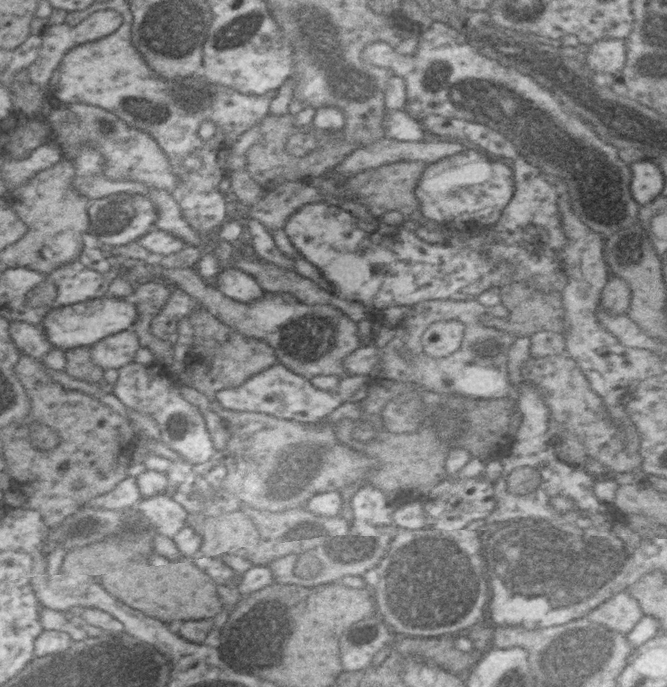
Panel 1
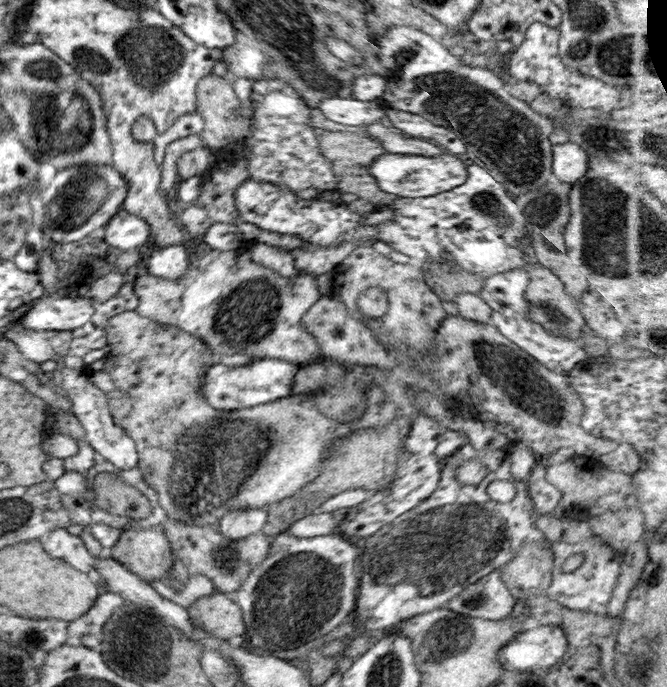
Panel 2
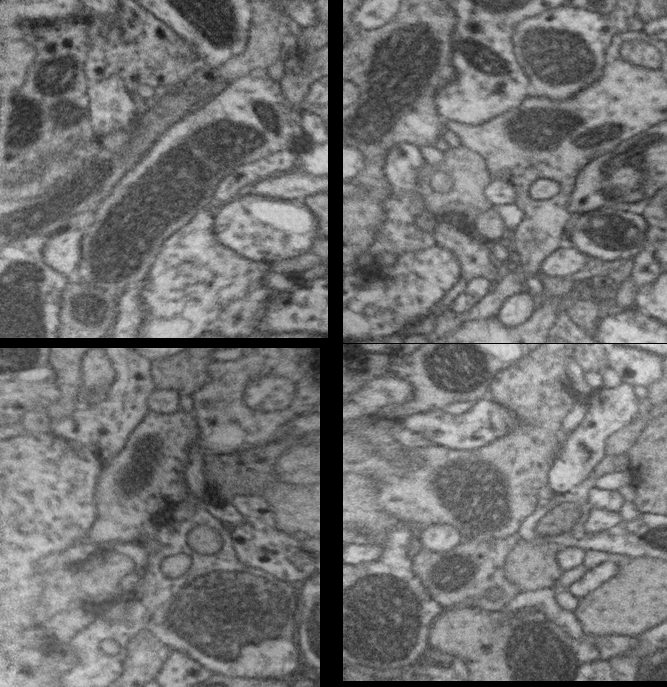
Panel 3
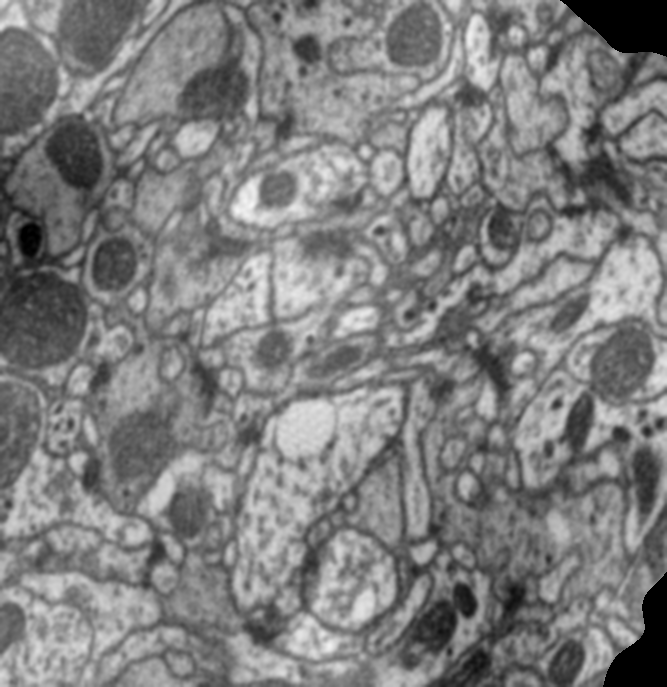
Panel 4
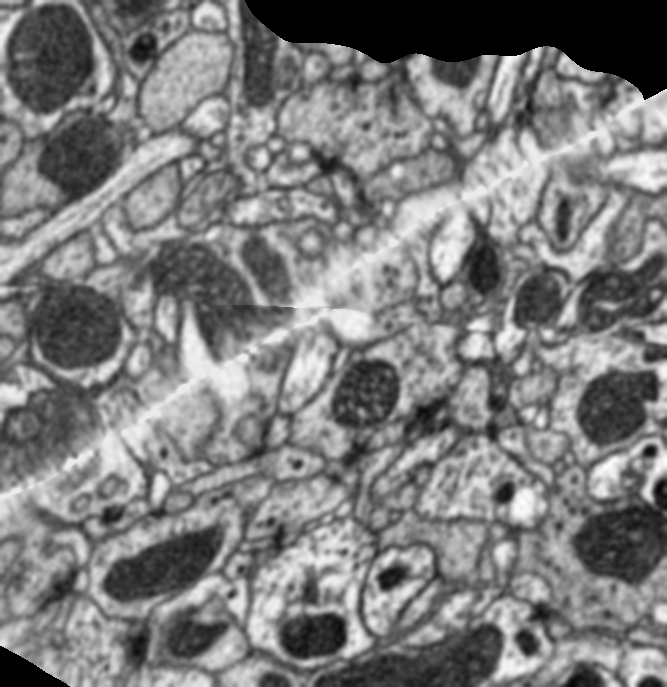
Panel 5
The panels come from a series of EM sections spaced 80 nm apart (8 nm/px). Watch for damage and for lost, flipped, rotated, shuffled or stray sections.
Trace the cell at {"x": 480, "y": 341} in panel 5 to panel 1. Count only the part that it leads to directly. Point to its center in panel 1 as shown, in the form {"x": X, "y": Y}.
{"x": 234, "y": 284}

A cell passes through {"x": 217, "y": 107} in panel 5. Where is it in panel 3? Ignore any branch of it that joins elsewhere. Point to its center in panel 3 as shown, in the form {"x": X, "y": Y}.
{"x": 593, "y": 579}

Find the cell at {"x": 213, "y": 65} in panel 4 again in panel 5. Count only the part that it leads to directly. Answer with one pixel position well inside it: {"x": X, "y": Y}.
{"x": 196, "y": 65}

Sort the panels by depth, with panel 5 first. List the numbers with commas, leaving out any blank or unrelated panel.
5, 2, 3, 1, 4

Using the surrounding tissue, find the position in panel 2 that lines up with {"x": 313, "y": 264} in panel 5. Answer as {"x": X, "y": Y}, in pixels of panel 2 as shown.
{"x": 133, "y": 387}

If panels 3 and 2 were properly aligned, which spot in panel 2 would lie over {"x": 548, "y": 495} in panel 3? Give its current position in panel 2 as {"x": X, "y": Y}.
{"x": 135, "y": 465}

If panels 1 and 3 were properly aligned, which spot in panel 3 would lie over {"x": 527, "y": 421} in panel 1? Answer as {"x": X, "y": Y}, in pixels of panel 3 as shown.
{"x": 185, "y": 478}

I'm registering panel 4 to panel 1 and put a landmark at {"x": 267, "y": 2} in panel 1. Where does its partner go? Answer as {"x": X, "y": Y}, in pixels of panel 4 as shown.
{"x": 587, "y": 471}

